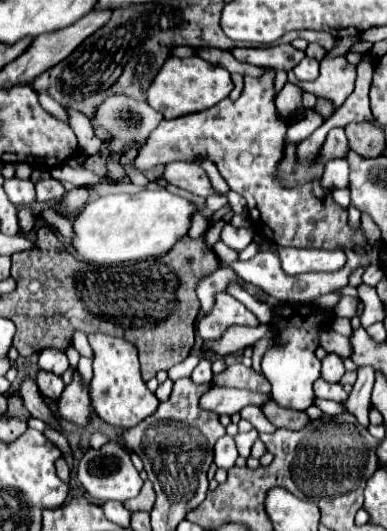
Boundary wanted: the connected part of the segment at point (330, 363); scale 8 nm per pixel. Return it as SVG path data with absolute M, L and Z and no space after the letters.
M330 353L324 361L322 361L322 379L330 381L330 383L338 383L344 375L344 363L340 359L340 355Z

